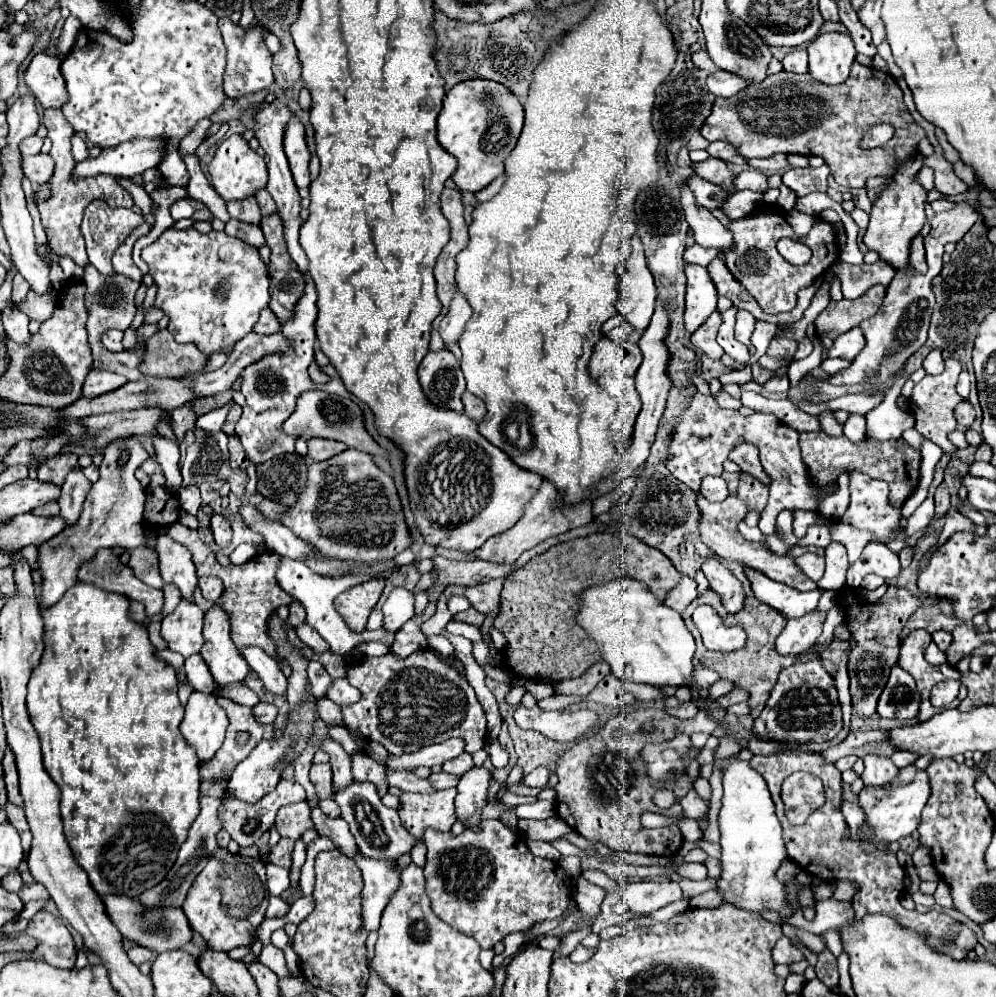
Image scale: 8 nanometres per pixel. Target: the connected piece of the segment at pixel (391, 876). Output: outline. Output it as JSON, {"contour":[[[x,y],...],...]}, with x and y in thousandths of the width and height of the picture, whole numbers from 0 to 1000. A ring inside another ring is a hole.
{"contour":[[[358,857],[356,867],[364,875],[364,895],[362,895],[362,919],[364,931],[368,935],[381,933],[381,921],[389,909],[389,901],[397,895],[401,887],[401,875],[397,875],[397,865],[377,865]]]}

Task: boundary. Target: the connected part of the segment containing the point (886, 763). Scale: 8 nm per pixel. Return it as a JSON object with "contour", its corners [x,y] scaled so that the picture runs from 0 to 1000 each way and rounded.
{"contour":[[[872,756],[872,758],[866,758],[866,766],[868,766],[868,774],[864,776],[864,780],[868,782],[868,788],[891,786],[901,776],[901,768],[891,758]]]}

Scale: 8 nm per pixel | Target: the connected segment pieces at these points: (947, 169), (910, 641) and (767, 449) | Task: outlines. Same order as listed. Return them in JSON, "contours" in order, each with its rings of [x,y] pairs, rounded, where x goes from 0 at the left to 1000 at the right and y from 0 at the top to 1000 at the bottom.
{"contours":[[[[927,120],[923,126],[929,130],[931,140],[933,140],[935,146],[937,146],[937,154],[929,158],[929,166],[933,166],[933,169],[939,171],[939,189],[941,189],[945,195],[949,195],[949,197],[959,197],[959,195],[969,193],[969,191],[971,191],[971,185],[965,183],[965,181],[959,177],[957,166],[955,166],[955,164],[947,158],[947,154],[945,154],[945,146],[943,146],[943,142],[941,142],[941,138],[939,138],[939,126],[937,126],[935,122],[931,122],[931,120]]],[[[919,632],[919,634],[915,634],[907,642],[907,646],[905,646],[905,658],[903,658],[903,668],[907,672],[911,672],[919,680],[919,684],[921,684],[921,692],[923,692],[923,698],[925,698],[923,716],[921,716],[923,724],[933,722],[935,718],[939,718],[941,714],[947,712],[947,710],[939,710],[933,704],[935,690],[941,684],[951,682],[951,680],[965,682],[965,676],[963,676],[963,672],[959,668],[955,668],[955,666],[937,668],[937,666],[933,666],[927,660],[927,654],[933,648],[933,644],[935,644],[935,638],[929,632]]],[[[700,393],[692,405],[692,409],[686,413],[686,417],[678,423],[674,431],[674,443],[672,443],[672,457],[670,457],[670,471],[690,485],[694,491],[702,491],[702,485],[706,477],[716,475],[724,477],[726,475],[726,463],[730,461],[732,453],[746,443],[758,445],[762,449],[762,457],[766,463],[766,469],[774,477],[774,497],[776,506],[770,506],[764,514],[764,524],[762,532],[766,536],[776,536],[778,532],[778,520],[784,512],[820,512],[822,502],[828,493],[836,495],[840,489],[830,489],[822,491],[810,475],[810,467],[804,461],[802,453],[802,433],[792,429],[790,425],[782,425],[782,419],[776,415],[756,415],[756,417],[742,417],[742,411],[730,411],[724,409],[714,395],[704,395]]]]}

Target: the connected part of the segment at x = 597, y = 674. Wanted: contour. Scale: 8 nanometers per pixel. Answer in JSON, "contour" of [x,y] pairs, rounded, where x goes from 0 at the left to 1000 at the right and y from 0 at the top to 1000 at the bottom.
{"contour":[[[601,664],[597,668],[593,668],[585,678],[577,680],[577,682],[565,682],[563,684],[563,690],[557,692],[559,696],[591,696],[607,678],[611,676],[611,668],[607,664]]]}

